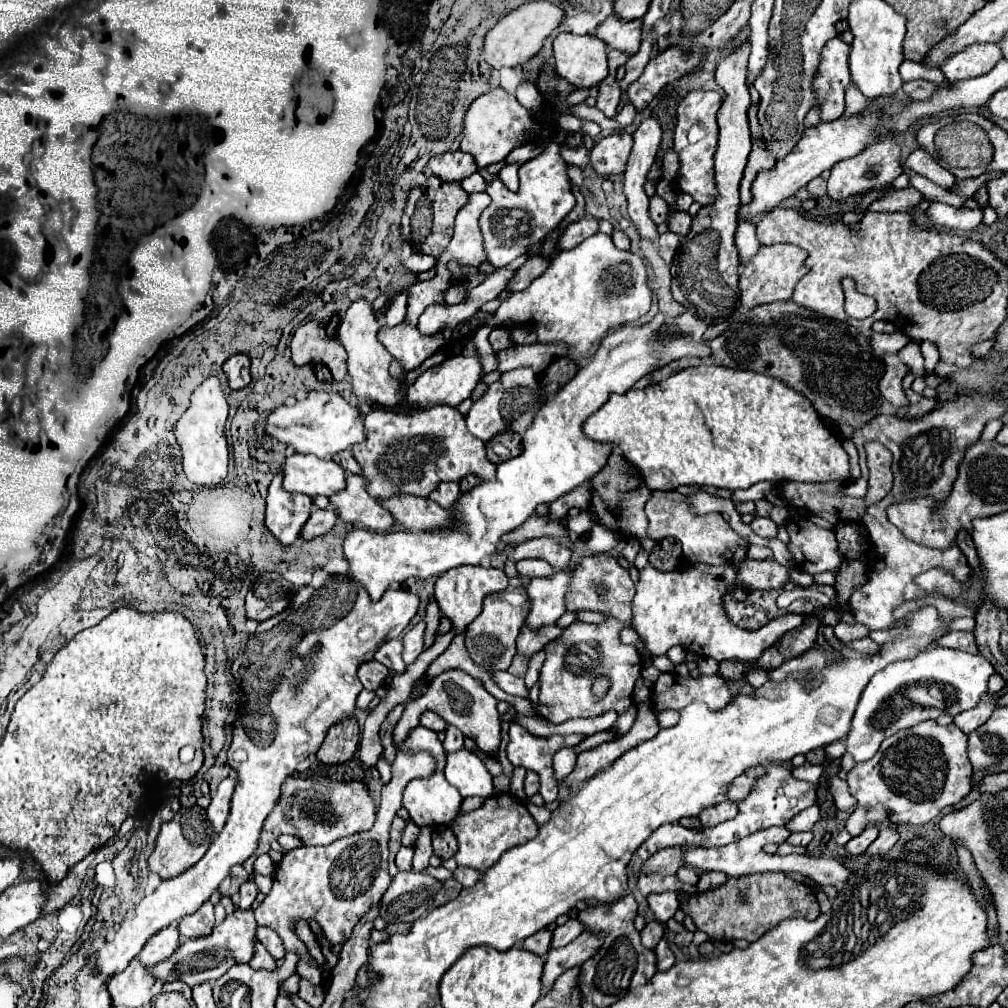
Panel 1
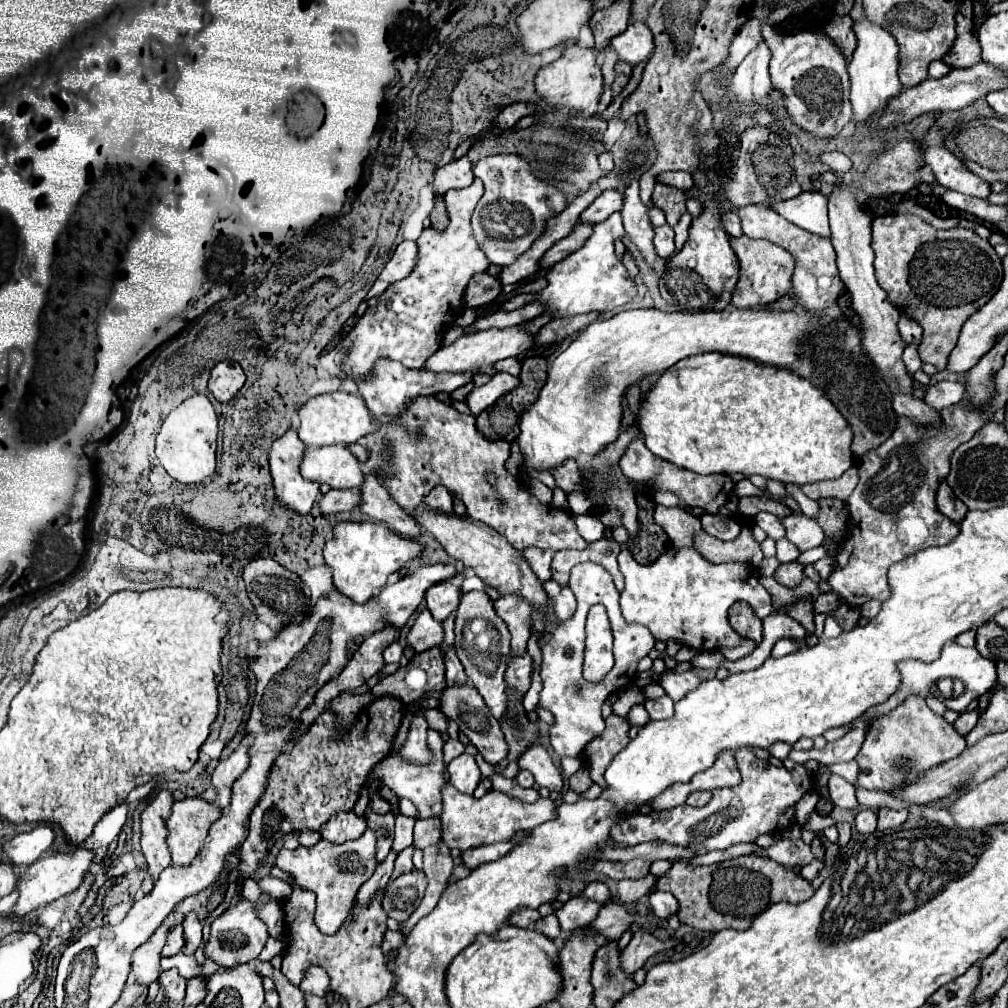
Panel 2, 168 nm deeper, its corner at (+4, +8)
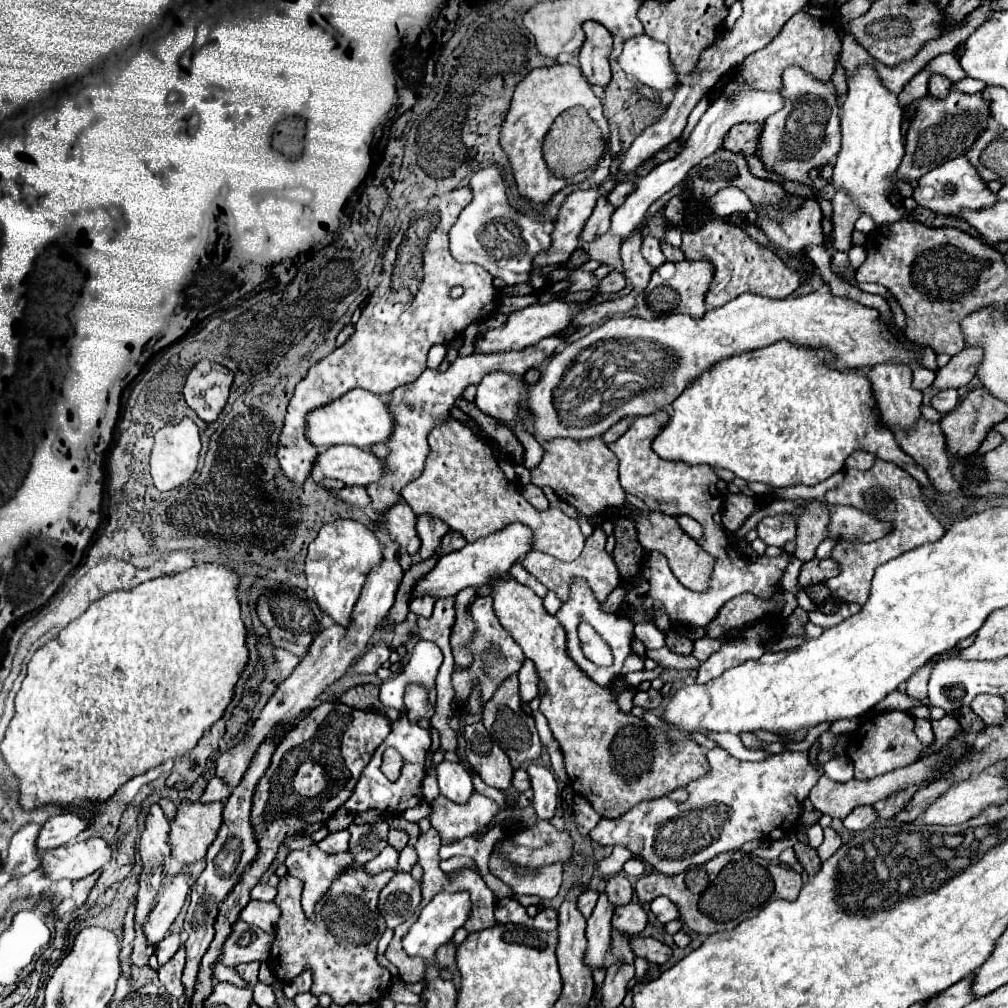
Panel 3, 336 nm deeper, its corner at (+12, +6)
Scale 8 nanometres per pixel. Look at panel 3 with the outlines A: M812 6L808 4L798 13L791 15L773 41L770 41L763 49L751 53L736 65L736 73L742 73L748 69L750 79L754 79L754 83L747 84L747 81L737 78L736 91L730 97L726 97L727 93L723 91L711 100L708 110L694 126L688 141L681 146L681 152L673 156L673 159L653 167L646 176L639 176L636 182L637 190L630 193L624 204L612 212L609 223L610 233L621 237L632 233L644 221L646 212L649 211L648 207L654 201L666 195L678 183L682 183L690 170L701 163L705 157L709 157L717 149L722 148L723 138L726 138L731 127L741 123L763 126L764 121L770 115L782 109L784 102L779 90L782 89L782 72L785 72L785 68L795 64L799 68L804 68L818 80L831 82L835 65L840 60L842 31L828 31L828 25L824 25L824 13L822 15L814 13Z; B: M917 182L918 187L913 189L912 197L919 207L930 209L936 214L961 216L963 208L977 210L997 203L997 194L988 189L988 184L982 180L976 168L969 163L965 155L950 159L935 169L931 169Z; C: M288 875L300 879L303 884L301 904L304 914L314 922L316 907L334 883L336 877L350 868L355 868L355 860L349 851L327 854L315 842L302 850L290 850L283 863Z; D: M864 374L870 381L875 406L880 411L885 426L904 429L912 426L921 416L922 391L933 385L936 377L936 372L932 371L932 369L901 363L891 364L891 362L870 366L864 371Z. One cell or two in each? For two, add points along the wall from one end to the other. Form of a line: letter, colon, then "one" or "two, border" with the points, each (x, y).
A: two, border (754, 83), (760, 89), (778, 92)
B: one
C: one
D: two, border (914, 365), (911, 383), (921, 392)

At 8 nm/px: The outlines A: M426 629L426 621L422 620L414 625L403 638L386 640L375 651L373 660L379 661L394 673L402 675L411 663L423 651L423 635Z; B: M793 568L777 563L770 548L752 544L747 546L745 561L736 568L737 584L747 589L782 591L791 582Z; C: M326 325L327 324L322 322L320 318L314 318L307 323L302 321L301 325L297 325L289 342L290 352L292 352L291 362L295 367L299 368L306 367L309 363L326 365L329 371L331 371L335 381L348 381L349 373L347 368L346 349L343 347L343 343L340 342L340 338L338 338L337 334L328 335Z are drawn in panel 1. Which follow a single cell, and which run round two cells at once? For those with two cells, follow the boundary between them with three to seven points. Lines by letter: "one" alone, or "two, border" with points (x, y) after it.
A: two, border (402, 638), (400, 655), (406, 666)
B: two, border (746, 558), (760, 559), (773, 560)
C: one

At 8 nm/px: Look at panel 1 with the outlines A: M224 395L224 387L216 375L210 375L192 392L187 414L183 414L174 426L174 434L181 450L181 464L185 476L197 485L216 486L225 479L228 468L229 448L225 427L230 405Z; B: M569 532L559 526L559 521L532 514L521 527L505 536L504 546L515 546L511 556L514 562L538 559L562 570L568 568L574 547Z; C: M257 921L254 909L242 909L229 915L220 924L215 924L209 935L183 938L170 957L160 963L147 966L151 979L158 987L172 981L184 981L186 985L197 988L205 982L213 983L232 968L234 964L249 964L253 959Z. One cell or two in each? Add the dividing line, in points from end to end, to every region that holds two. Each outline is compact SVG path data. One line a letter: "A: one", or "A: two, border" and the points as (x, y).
A: one
B: two, border (515, 546), (534, 537), (549, 535), (564, 543), (571, 550)
C: one

